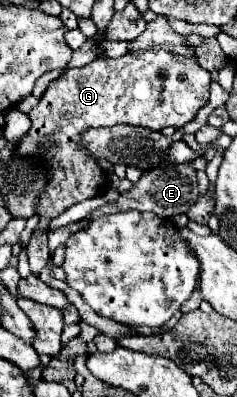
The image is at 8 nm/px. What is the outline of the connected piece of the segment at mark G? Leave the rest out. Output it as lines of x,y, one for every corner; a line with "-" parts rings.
154,46
148,50
140,50
140,52
128,52
122,58
102,56
82,68
68,68
66,72
62,72
60,78
50,82
50,86
44,92
44,96
40,98
38,106
34,106
28,114
32,120
32,128
28,130
28,134
24,136
24,140
20,142
20,146
16,150
20,156
42,154
50,160
50,184
48,184
46,192
42,194
42,200
38,202
38,208
36,208
36,212
40,214
38,228
48,226
50,220
54,220
56,216
60,216
74,204
94,198
98,194
98,190
104,188
108,182
108,176
98,166
98,162
90,160
90,156
86,156
86,152
82,152
82,148
76,140
86,128
138,124
142,128
156,130
156,132
160,132
164,126
172,126
178,130
178,128
186,126
188,122
192,122
196,118
198,110
208,104
210,82
212,82
210,72
200,68
196,56
178,56
170,50
166,50
164,46

